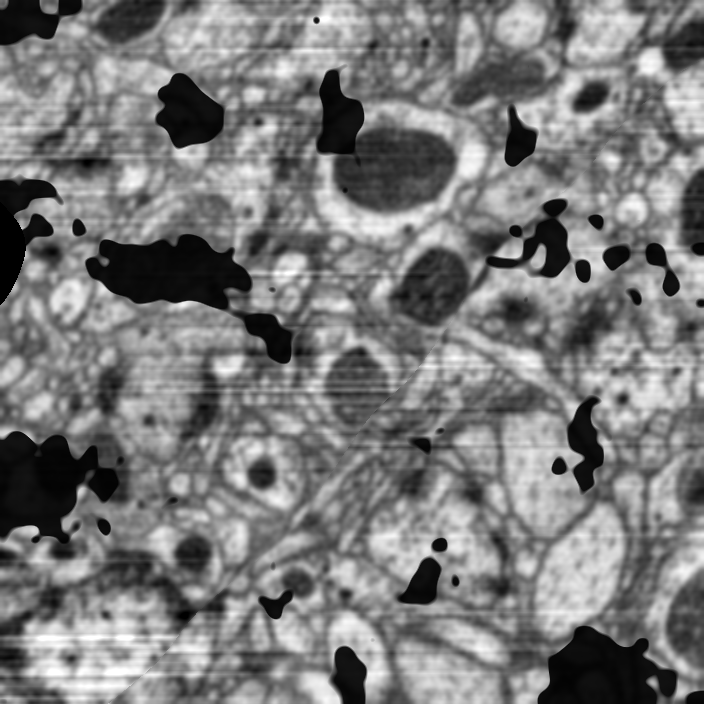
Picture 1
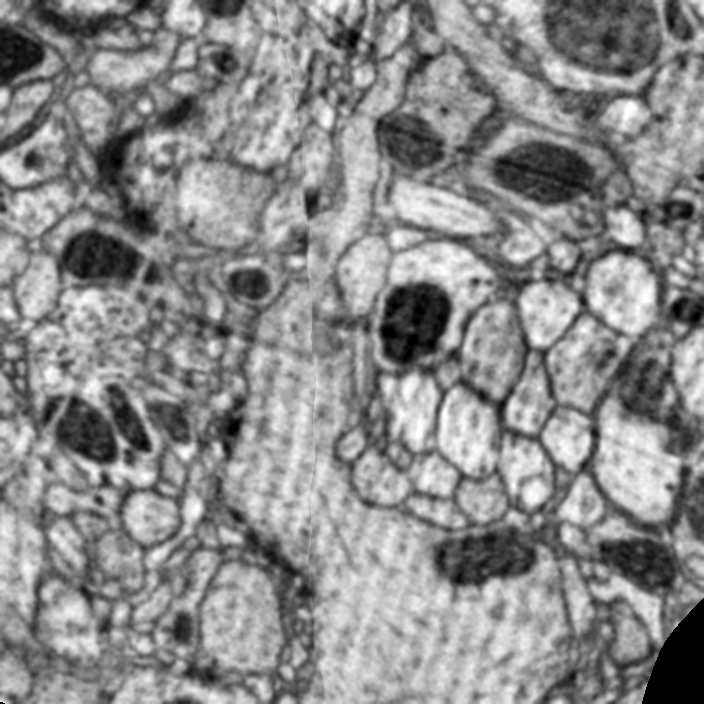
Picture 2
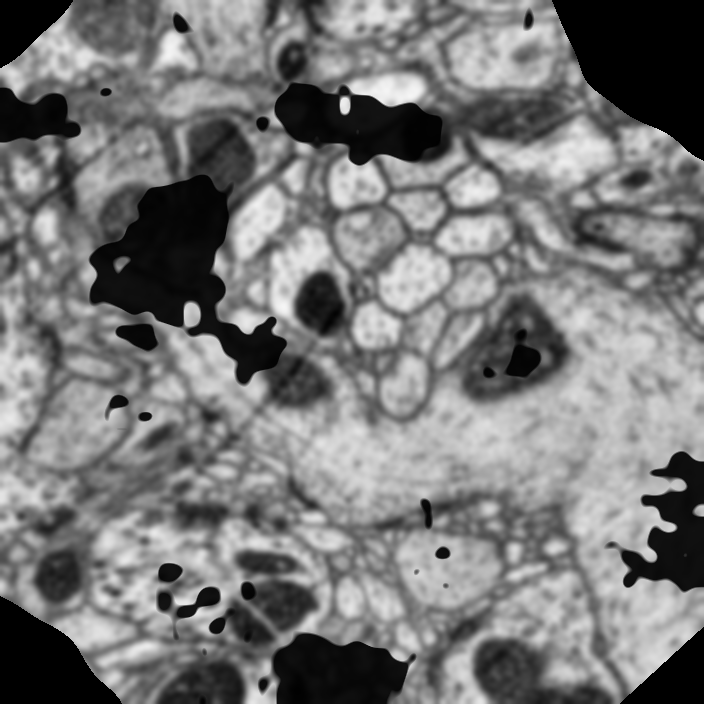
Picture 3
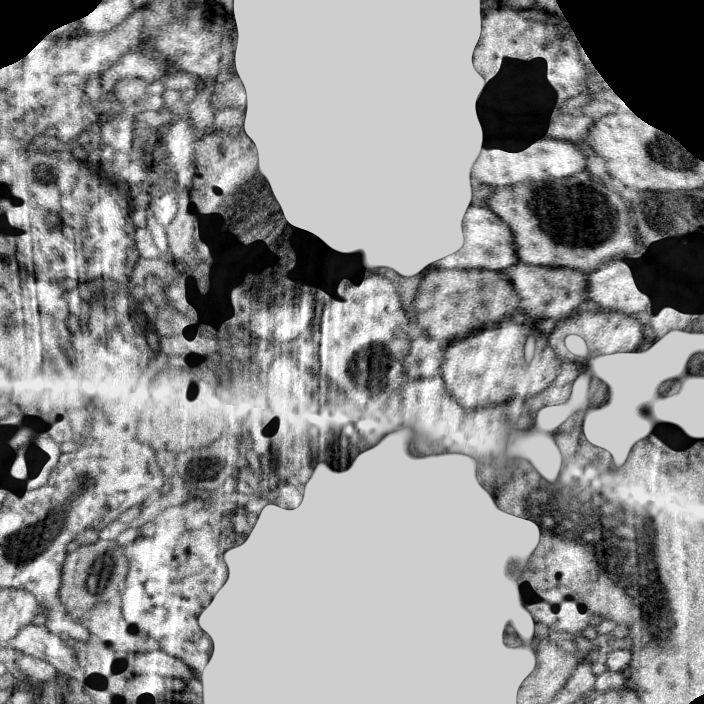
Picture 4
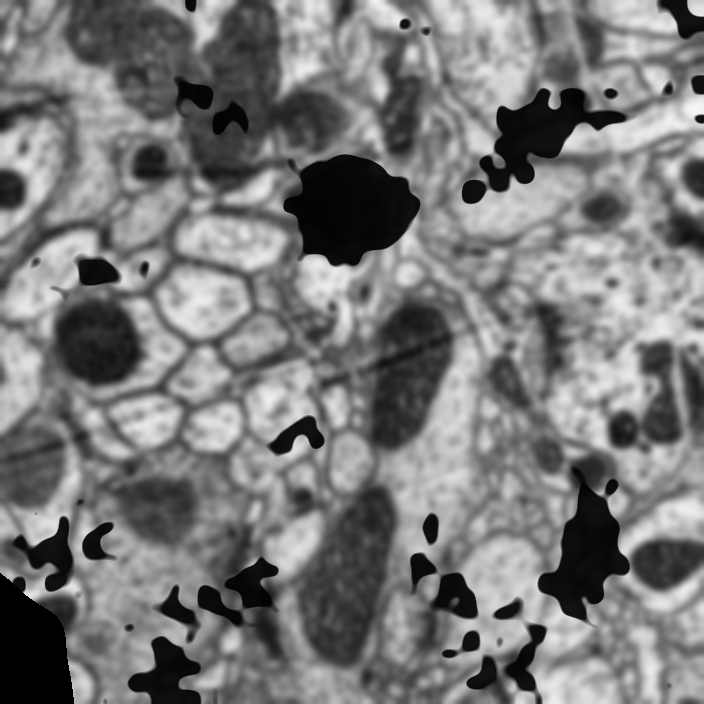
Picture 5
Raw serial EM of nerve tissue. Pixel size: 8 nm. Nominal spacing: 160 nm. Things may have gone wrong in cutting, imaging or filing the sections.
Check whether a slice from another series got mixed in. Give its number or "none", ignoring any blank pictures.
1

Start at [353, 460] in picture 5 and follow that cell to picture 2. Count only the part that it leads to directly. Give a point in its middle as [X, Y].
[377, 481]

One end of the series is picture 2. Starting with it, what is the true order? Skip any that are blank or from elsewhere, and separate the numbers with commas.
2, 3, 4, 5

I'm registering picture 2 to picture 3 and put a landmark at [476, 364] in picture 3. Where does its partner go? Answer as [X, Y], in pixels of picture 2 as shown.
[425, 537]

